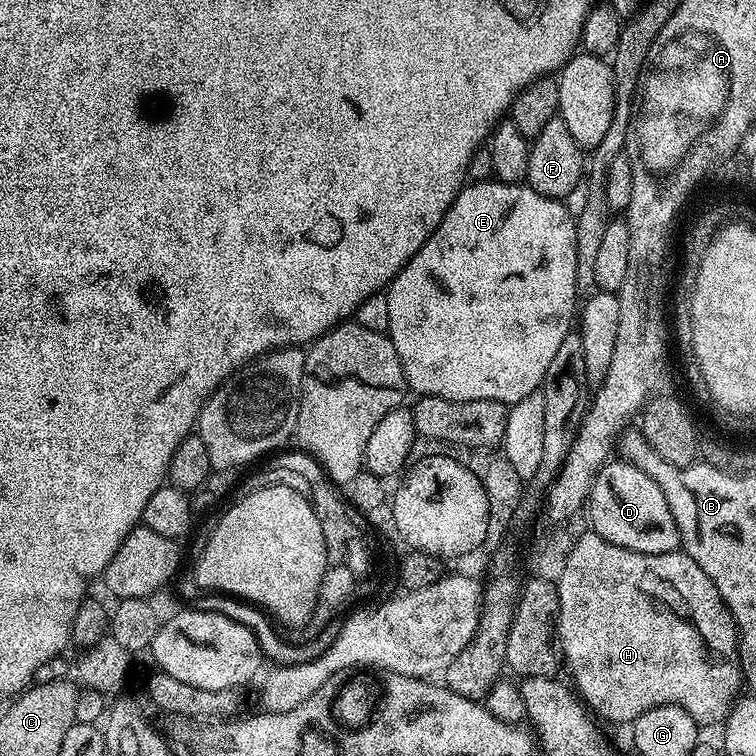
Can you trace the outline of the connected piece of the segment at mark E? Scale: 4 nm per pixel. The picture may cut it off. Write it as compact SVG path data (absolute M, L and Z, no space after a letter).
M489 178L469 183L460 189L452 205L446 210L442 222L433 228L430 235L424 237L424 245L406 262L406 266L392 280L386 289L388 302L387 335L398 350L402 370L408 379L409 389L417 397L437 396L454 402L474 402L475 400L493 400L506 405L522 402L530 394L541 391L546 370L562 338L573 331L574 321L578 316L578 303L575 296L575 226L576 218L568 213L563 199L555 200L538 194L527 183L507 184L497 178Z

